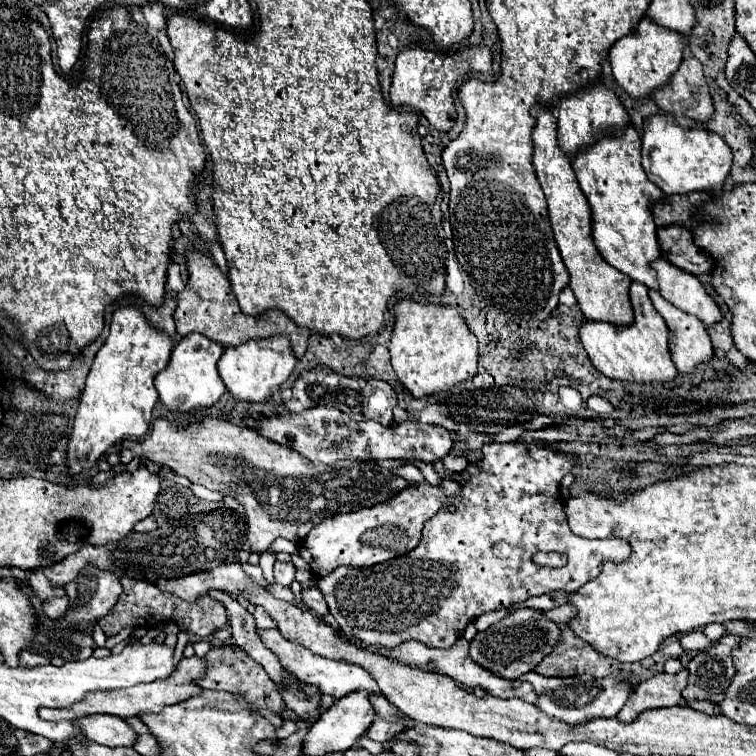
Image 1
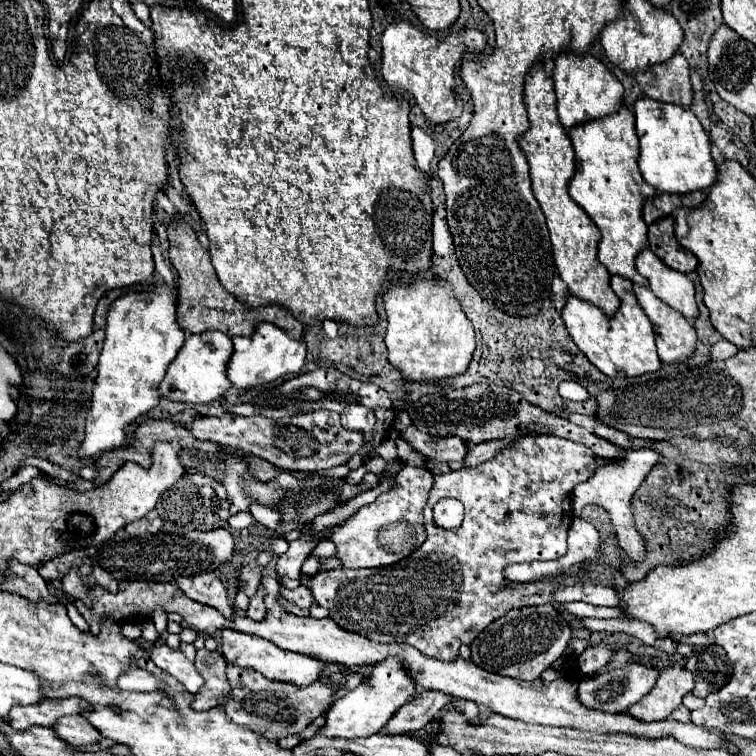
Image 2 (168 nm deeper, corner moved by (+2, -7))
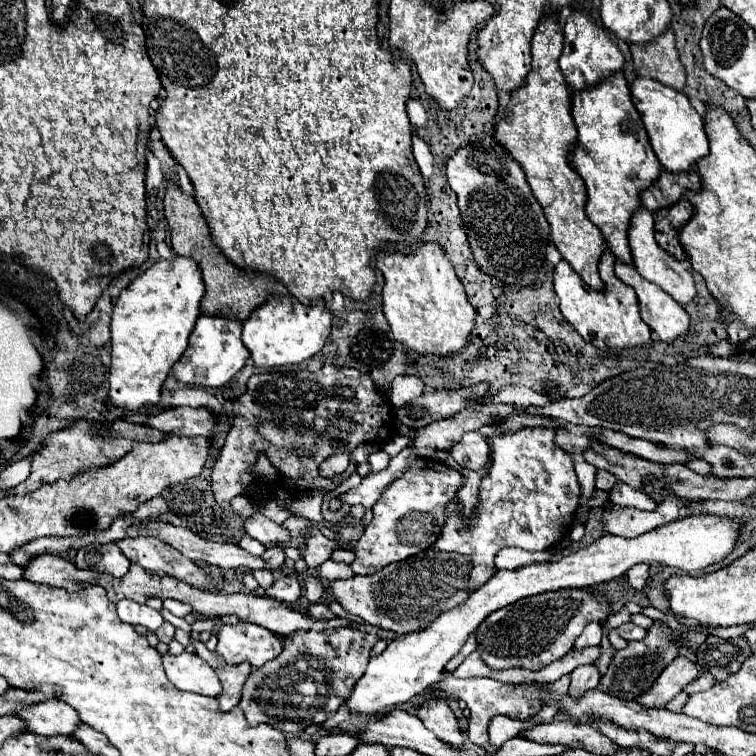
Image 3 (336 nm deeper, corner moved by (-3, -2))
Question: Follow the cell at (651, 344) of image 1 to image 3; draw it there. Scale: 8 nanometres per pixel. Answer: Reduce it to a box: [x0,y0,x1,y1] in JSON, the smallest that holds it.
[553,245,651,349]

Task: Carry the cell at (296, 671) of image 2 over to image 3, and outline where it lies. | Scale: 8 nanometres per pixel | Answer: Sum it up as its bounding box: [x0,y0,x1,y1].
[217,623,283,667]

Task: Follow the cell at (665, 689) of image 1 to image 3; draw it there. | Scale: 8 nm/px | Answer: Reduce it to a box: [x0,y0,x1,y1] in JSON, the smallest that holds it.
[637,657,699,707]

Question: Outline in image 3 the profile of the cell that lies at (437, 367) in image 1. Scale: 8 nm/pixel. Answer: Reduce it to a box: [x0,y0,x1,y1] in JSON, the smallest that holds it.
[377,243,475,355]

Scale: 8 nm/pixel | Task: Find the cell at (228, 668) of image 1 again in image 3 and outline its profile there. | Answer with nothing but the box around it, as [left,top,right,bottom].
[239,627,377,733]

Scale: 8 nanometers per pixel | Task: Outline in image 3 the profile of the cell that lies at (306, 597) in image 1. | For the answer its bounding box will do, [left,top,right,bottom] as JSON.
[267,575,301,603]

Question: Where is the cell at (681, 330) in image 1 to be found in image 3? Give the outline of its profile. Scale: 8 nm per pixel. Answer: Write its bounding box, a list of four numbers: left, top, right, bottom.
[615,261,689,341]

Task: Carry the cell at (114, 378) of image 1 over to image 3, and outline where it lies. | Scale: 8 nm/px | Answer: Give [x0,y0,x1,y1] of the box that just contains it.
[109,255,205,411]

